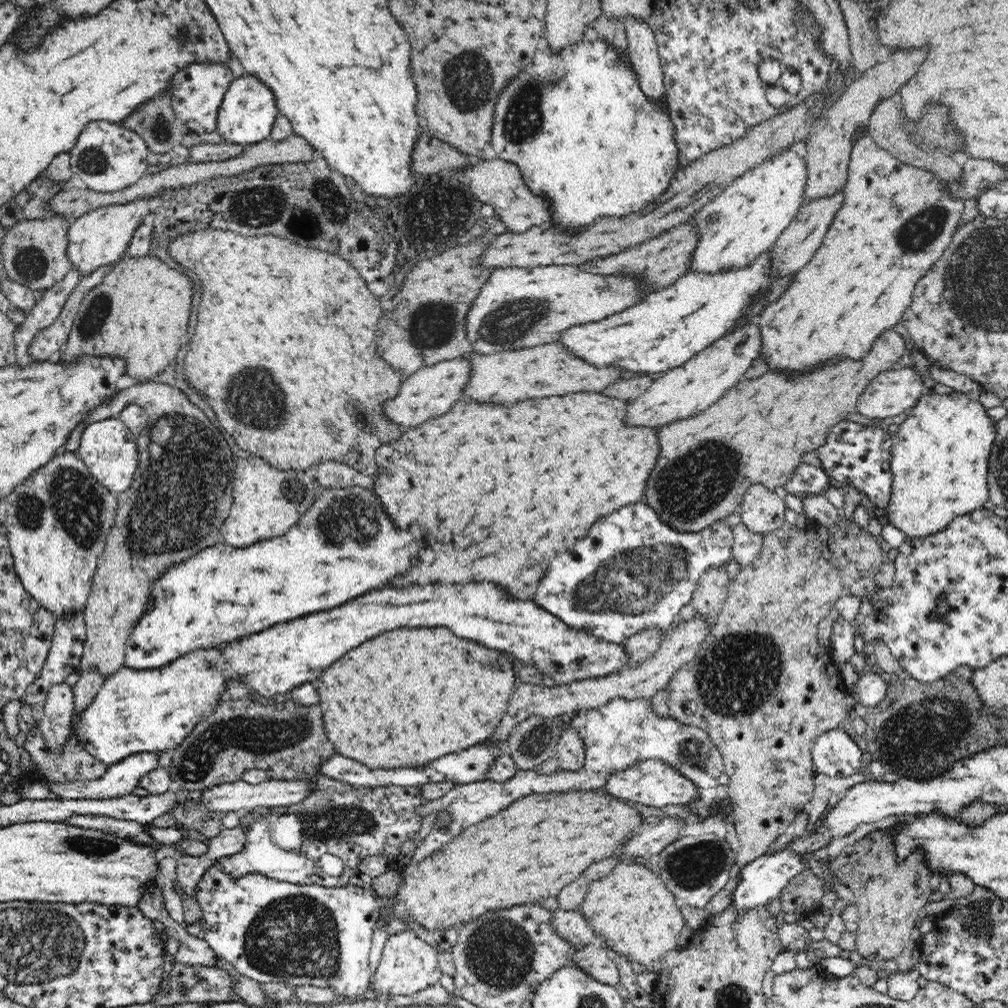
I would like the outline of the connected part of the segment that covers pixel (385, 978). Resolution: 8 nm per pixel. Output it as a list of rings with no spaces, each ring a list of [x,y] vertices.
[[[414,931],[390,935],[386,939],[380,964],[373,973],[372,988],[375,991],[388,993],[390,996],[412,996],[435,985],[441,979],[438,963],[438,950],[425,940],[415,936]]]

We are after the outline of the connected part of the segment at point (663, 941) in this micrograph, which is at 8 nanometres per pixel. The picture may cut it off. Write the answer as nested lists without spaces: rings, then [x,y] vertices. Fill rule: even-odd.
[[[618,864],[608,876],[590,882],[579,910],[593,929],[596,939],[606,942],[606,949],[614,950],[632,964],[638,962],[643,968],[657,973],[662,968],[664,958],[672,950],[678,949],[678,938],[685,926],[676,897],[668,890],[666,883],[654,871],[648,872],[648,868],[638,864]]]

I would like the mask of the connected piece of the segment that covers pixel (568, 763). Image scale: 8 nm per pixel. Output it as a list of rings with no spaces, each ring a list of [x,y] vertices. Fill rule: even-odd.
[[[570,726],[561,732],[554,756],[557,758],[559,770],[577,771],[584,762],[584,745],[578,732]]]

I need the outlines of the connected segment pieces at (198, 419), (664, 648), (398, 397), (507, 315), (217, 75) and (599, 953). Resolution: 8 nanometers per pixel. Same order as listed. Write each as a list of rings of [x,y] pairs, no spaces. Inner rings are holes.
[[[157,380],[136,383],[114,392],[108,400],[100,402],[69,434],[63,452],[76,454],[83,430],[89,424],[118,417],[124,407],[132,403],[145,410],[149,422],[137,438],[137,470],[132,486],[116,494],[118,514],[106,537],[105,549],[98,559],[87,605],[82,612],[86,640],[82,642],[78,676],[86,671],[96,671],[102,677],[108,678],[125,666],[127,640],[147,608],[150,586],[173,564],[182,562],[205,548],[222,543],[221,526],[233,506],[233,475],[236,460],[222,432],[182,391]]]
[[[695,613],[688,622],[680,622],[667,632],[661,639],[660,648],[648,660],[636,666],[620,669],[595,679],[578,681],[567,685],[546,687],[543,684],[517,682],[509,700],[507,714],[502,717],[498,728],[493,732],[491,740],[504,740],[508,738],[510,730],[520,724],[524,718],[536,715],[542,718],[562,718],[566,720],[578,710],[589,710],[604,706],[612,698],[651,698],[662,690],[674,676],[674,673],[684,664],[694,660],[699,651],[700,643],[709,635],[710,625]]]
[[[466,356],[418,369],[414,374],[404,377],[394,398],[382,402],[384,408],[382,413],[386,414],[385,420],[400,426],[418,426],[428,418],[442,416],[446,414],[446,410],[450,410],[452,404],[461,400],[460,394],[468,380],[470,380],[470,363]]]
[[[574,265],[496,268],[466,312],[466,334],[472,350],[480,354],[556,342],[560,332],[570,326],[598,322],[640,302],[646,294],[640,291],[638,284],[640,281],[630,277],[606,277],[580,270]]]
[[[194,62],[174,74],[173,109],[190,133],[200,135],[217,130],[218,109],[234,78],[230,67],[224,62]]]
[[[596,941],[578,949],[570,960],[570,966],[586,971],[588,976],[597,982],[615,986],[620,981],[617,965]]]

